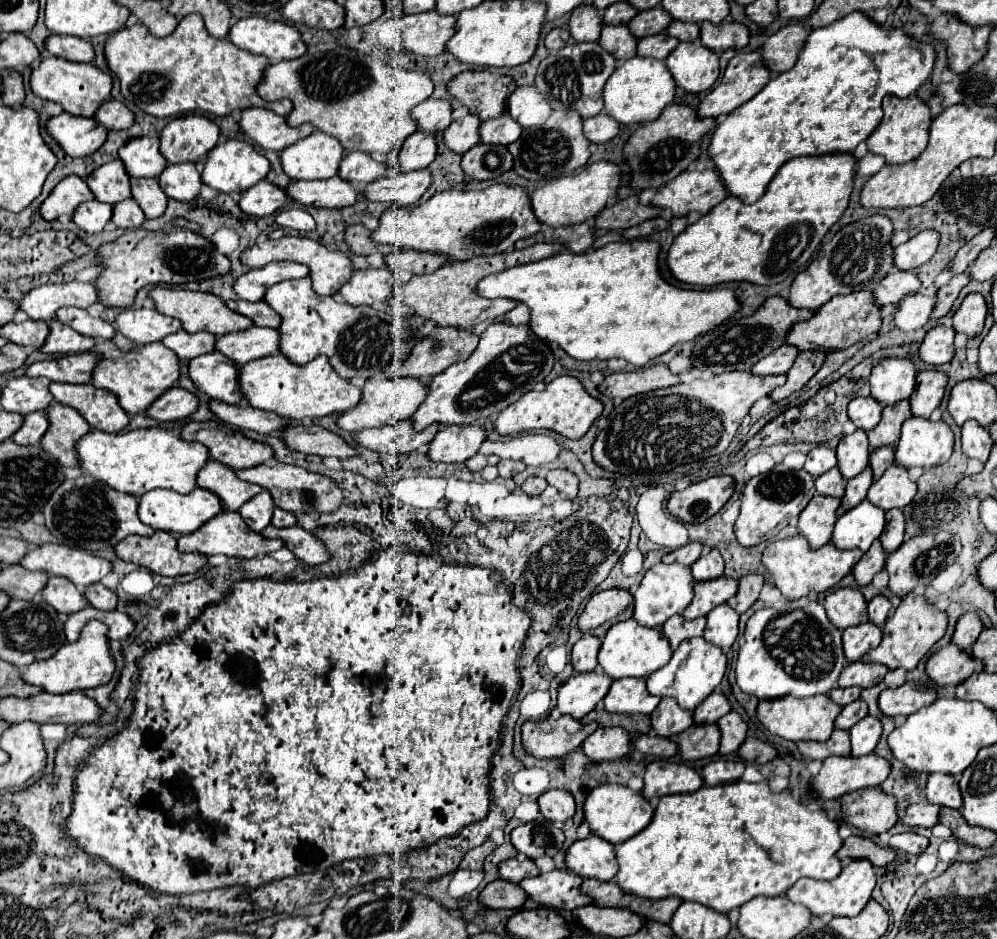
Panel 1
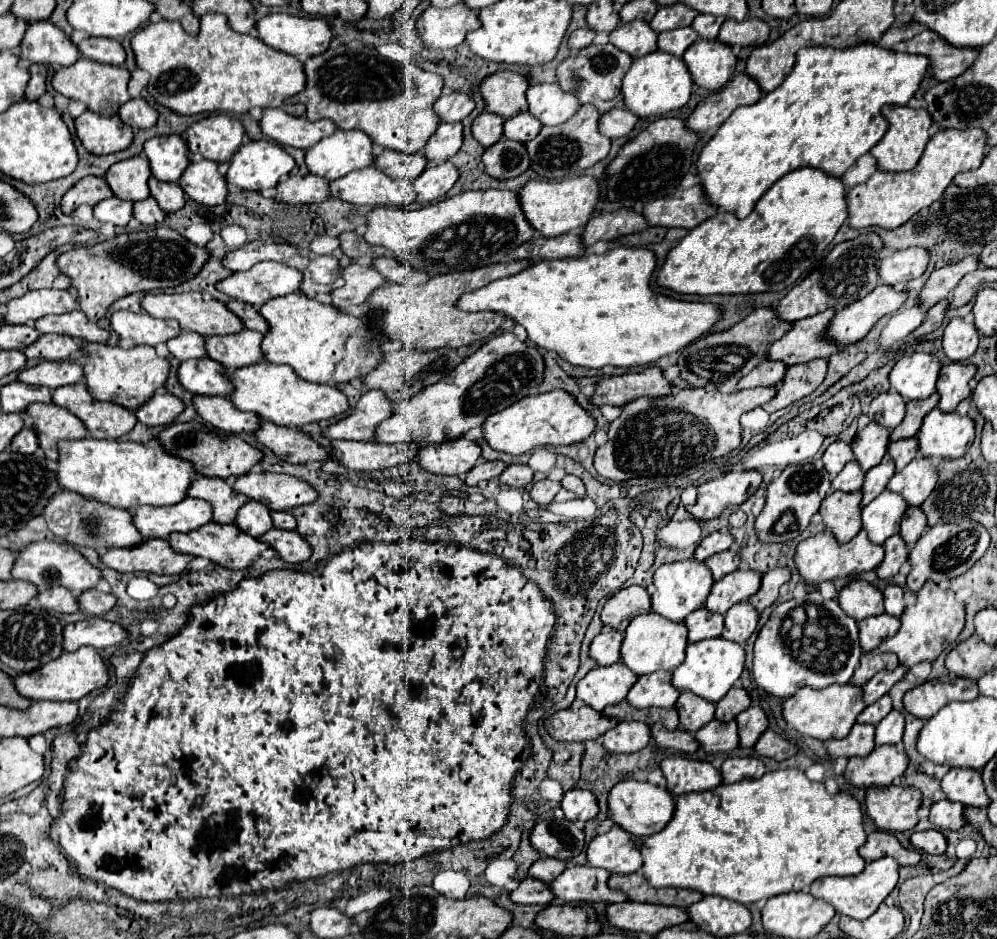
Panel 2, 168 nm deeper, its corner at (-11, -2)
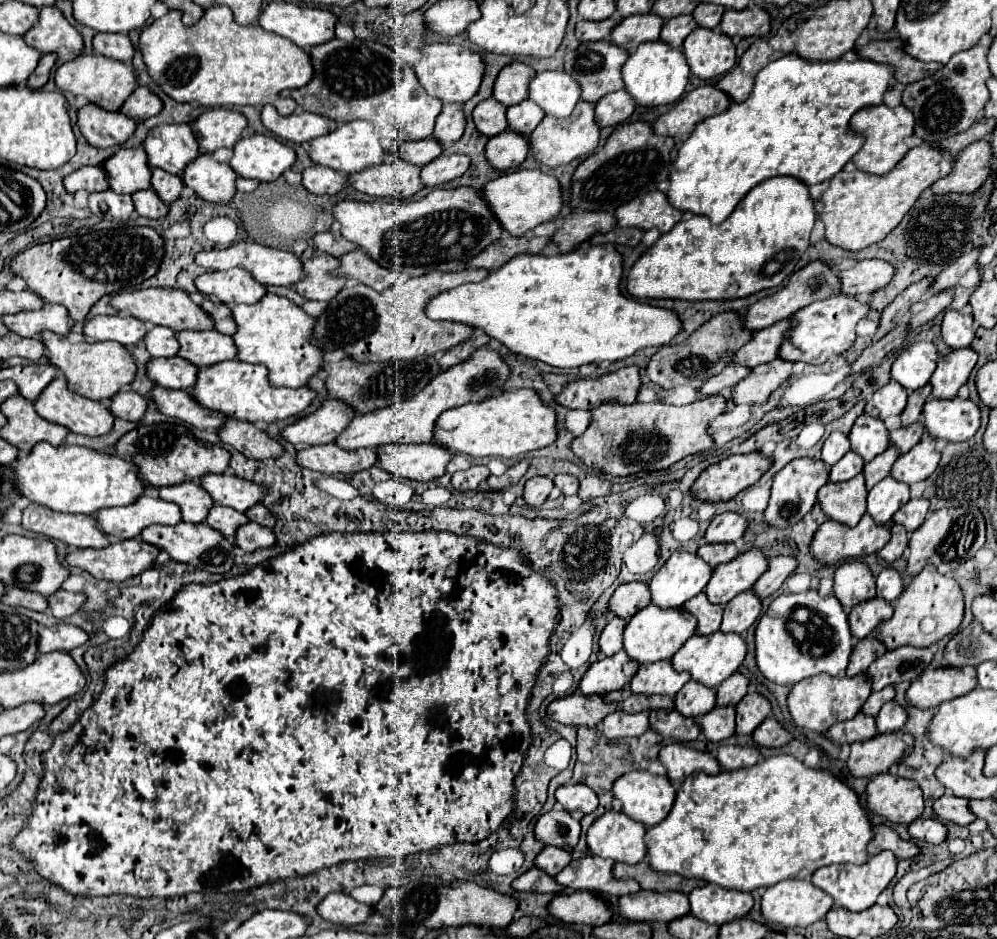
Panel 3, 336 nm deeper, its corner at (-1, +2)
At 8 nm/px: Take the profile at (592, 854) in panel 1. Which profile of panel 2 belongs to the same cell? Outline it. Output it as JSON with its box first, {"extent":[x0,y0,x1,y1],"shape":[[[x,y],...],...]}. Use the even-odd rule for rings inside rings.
{"extent":[586,826,642,874],"shape":[[[618,826],[610,832],[596,836],[586,850],[590,866],[604,868],[612,874],[634,874],[642,866],[640,842]]]}

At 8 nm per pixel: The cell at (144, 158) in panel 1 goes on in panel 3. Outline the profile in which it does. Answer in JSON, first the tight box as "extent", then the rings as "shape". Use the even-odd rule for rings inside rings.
{"extent":[144,124,200,176],"shape":[[[164,124],[152,128],[146,136],[144,148],[152,168],[162,168],[178,176],[200,156],[198,142],[188,124]]]}

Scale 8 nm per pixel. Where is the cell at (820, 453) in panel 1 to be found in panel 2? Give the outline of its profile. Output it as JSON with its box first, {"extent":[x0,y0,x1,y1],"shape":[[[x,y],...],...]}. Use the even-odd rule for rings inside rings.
{"extent":[822,442,854,478],"shape":[[[834,442],[826,448],[824,456],[822,456],[822,462],[824,462],[824,468],[828,470],[828,474],[834,478],[846,462],[850,462],[854,458],[852,450],[850,450],[850,444],[846,442]]]}

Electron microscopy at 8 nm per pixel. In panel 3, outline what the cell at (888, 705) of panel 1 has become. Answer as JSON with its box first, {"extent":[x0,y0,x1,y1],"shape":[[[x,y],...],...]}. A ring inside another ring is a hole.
{"extent":[906,668,976,708],"shape":[[[928,668],[910,684],[906,696],[918,708],[936,708],[946,700],[968,694],[976,686],[976,668]]]}

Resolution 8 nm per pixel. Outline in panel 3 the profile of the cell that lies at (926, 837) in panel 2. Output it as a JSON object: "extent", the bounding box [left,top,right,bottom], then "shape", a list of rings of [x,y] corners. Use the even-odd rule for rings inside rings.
{"extent":[908,818,946,844],"shape":[[[916,818],[910,826],[908,826],[908,832],[914,840],[918,842],[930,842],[930,844],[940,844],[946,840],[946,826],[940,822],[940,820],[926,820],[926,818]]]}

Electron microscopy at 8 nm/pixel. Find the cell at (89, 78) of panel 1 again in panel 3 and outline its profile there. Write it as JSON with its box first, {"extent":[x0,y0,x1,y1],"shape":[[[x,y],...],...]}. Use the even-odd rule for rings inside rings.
{"extent":[56,54,136,110],"shape":[[[100,54],[78,56],[78,58],[62,64],[56,70],[56,86],[60,90],[68,90],[76,96],[86,96],[86,98],[90,98],[92,104],[98,104],[104,110],[120,110],[120,106],[126,102],[126,98],[136,88],[136,72],[134,72],[132,64],[104,58]]]}

